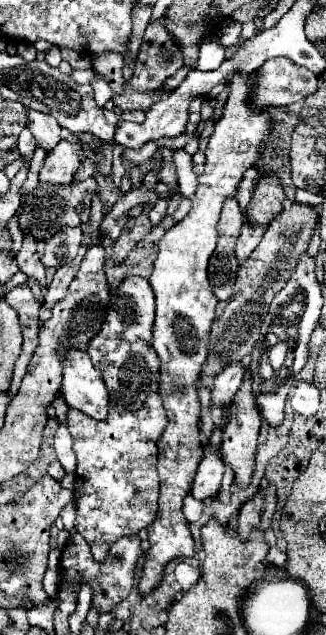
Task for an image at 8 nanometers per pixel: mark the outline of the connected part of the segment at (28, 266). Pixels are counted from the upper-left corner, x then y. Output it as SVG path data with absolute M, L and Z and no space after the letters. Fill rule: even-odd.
M25 236L23 238L23 246L21 246L19 254L17 254L17 264L19 264L19 270L25 272L29 278L39 280L39 284L43 288L43 296L45 296L45 288L47 288L47 282L45 282L45 266L39 262L37 240L33 236Z

